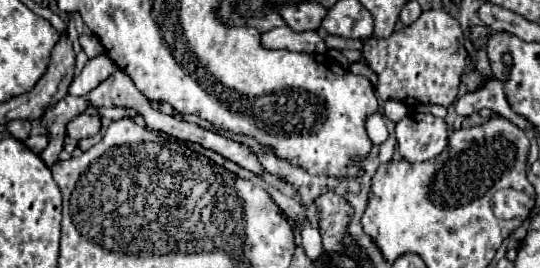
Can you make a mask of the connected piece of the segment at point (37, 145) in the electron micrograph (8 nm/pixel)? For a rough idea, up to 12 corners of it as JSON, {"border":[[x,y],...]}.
{"border":[[30,136],[26,140],[32,152],[40,154],[48,144],[48,136]]}

